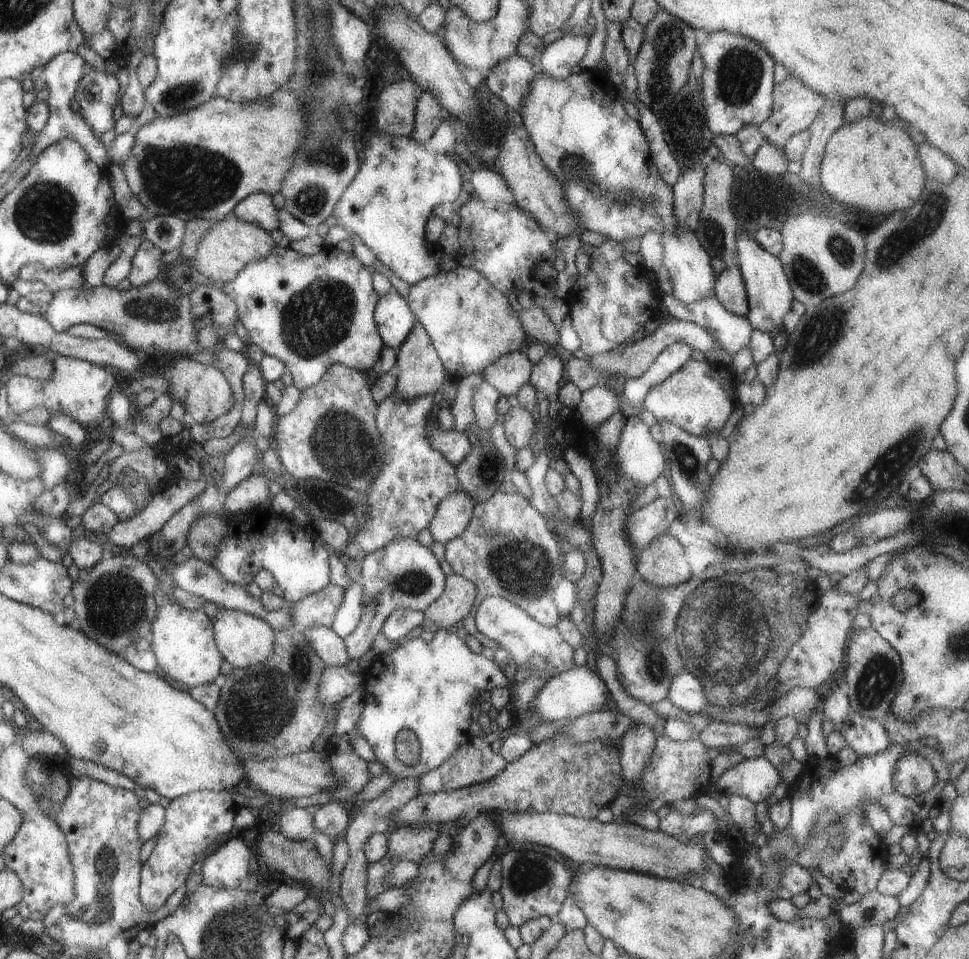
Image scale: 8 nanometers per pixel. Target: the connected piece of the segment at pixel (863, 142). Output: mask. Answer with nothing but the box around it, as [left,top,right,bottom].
[818,116,925,216]

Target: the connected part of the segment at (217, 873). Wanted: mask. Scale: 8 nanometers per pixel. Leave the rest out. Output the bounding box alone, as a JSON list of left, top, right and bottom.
[201,835,249,889]

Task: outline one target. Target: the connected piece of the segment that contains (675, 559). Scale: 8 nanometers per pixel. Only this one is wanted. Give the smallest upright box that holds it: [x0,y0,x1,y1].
[635,532,689,588]

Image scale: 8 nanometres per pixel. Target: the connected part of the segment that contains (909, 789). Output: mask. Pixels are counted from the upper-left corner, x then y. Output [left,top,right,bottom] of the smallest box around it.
[892,753,936,796]

